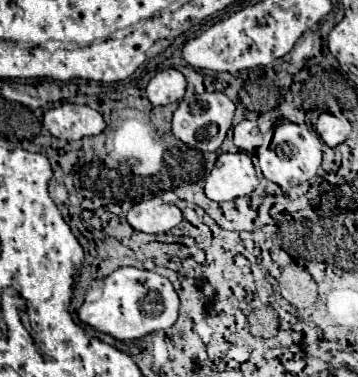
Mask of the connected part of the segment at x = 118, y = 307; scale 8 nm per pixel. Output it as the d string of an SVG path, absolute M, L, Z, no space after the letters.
M120 267L104 279L102 295L96 301L84 301L78 309L78 319L90 325L94 331L106 333L116 341L132 343L154 331L170 329L178 319L178 295L172 283L146 269Z

